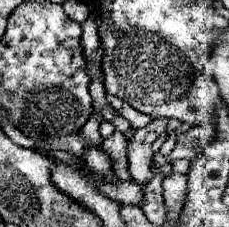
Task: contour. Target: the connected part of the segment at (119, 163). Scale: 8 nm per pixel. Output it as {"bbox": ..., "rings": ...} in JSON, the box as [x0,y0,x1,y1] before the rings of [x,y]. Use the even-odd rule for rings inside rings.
{"bbox":[102,132,130,180],"rings":[[[114,132],[112,138],[104,140],[102,148],[106,150],[106,154],[110,158],[114,174],[122,180],[130,180],[130,174],[126,170],[126,140],[124,140],[124,136],[120,132]]]}

